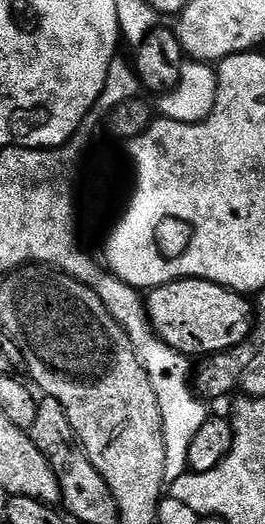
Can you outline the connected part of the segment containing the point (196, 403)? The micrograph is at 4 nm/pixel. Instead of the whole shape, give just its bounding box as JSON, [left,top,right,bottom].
[105,285,209,485]

